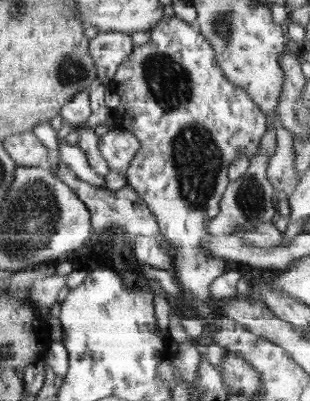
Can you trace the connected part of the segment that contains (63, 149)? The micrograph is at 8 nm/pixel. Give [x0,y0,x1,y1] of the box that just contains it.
[57,137,107,187]

